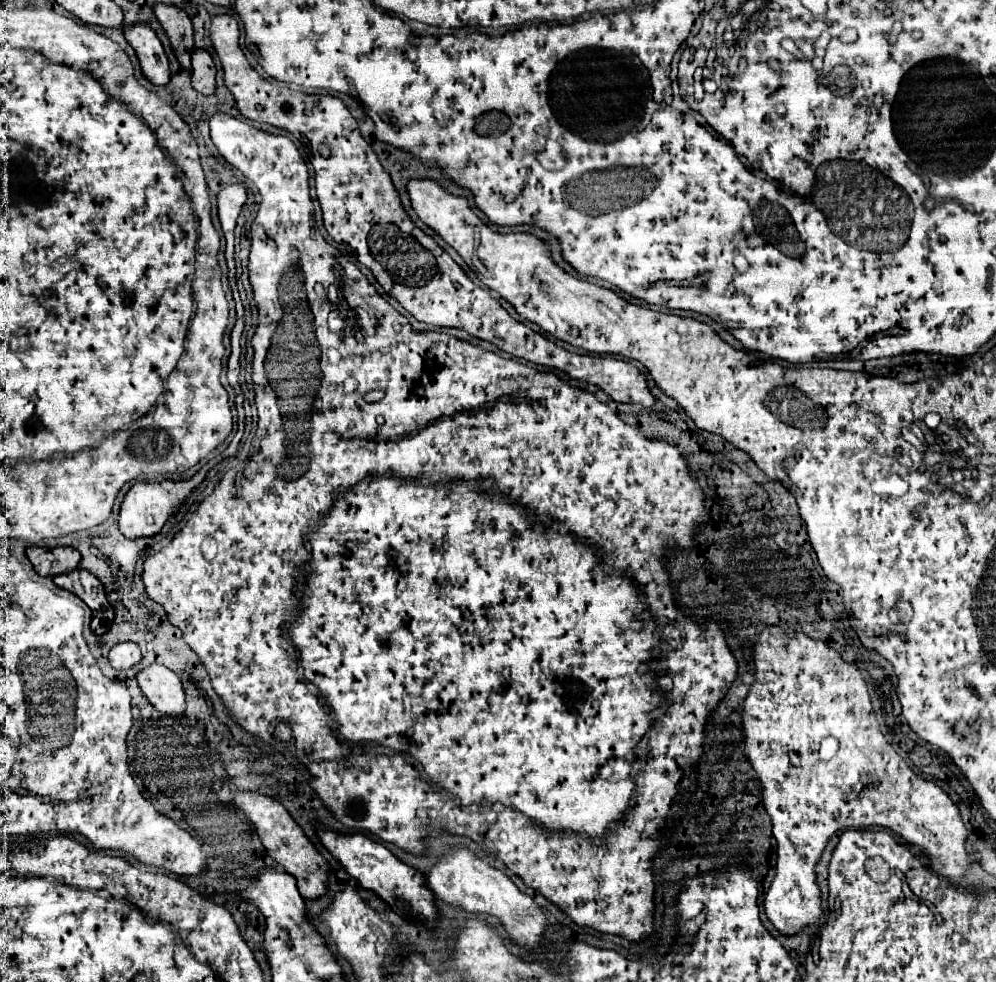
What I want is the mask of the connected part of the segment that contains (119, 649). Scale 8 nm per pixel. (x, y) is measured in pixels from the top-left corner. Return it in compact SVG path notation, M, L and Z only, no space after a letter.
M121 642L111 648L109 652L109 662L113 668L133 668L141 662L141 650L135 642Z

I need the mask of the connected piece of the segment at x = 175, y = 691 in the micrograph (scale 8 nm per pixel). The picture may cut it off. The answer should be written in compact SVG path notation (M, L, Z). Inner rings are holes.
M153 664L137 674L137 682L149 704L153 704L161 714L179 720L185 716L185 692L175 672L165 666Z

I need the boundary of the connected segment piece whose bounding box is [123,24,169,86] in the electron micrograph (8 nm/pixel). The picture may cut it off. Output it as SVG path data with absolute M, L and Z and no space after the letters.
M135 24L129 28L123 28L125 40L135 50L141 72L147 80L151 80L157 86L163 86L169 82L169 60L163 50L161 40L153 32L151 26Z

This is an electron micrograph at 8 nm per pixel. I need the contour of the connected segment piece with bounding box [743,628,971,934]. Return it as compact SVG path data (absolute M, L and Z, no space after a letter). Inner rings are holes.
M765 628L759 634L759 642L753 648L755 652L755 684L749 690L749 696L745 698L745 708L743 708L743 730L745 730L745 754L751 762L751 766L755 768L759 782L763 786L763 804L765 810L769 812L771 820L773 820L773 836L777 840L779 846L779 860L777 860L777 876L765 896L765 914L767 918L773 922L773 926L781 932L781 934L797 934L801 932L805 926L813 924L815 920L821 918L821 892L819 886L815 882L815 864L821 856L821 852L825 850L827 840L839 830L839 828L867 828L867 826L883 826L895 834L899 834L901 838L905 838L909 844L915 844L923 850L927 850L933 870L945 878L949 878L953 884L961 884L961 880L969 878L969 854L965 850L965 842L967 842L967 830L965 824L961 822L959 810L957 806L951 802L951 798L933 782L917 776L905 760L901 760L901 756L897 756L897 752L893 750L893 746L887 742L887 738L881 734L877 718L873 714L873 704L869 698L869 690L865 680L861 678L861 672L853 666L847 664L839 652L835 652L833 648L829 648L825 642L821 640L811 640L805 634L793 634L789 630L781 630L781 628Z

